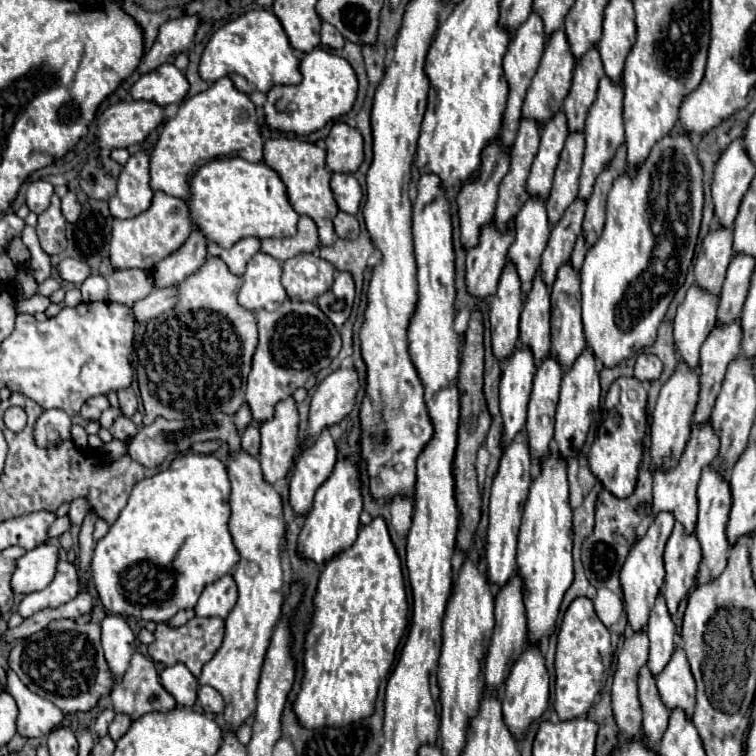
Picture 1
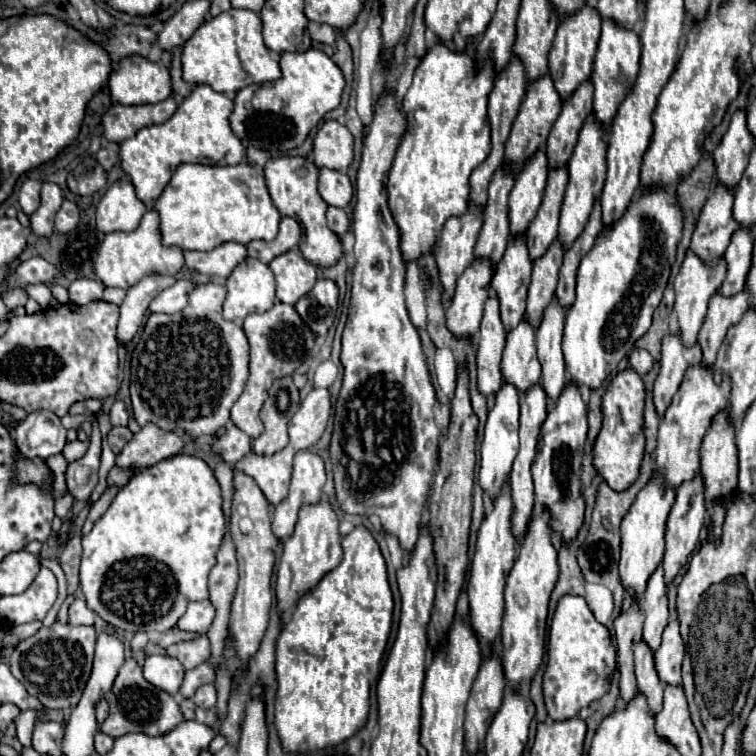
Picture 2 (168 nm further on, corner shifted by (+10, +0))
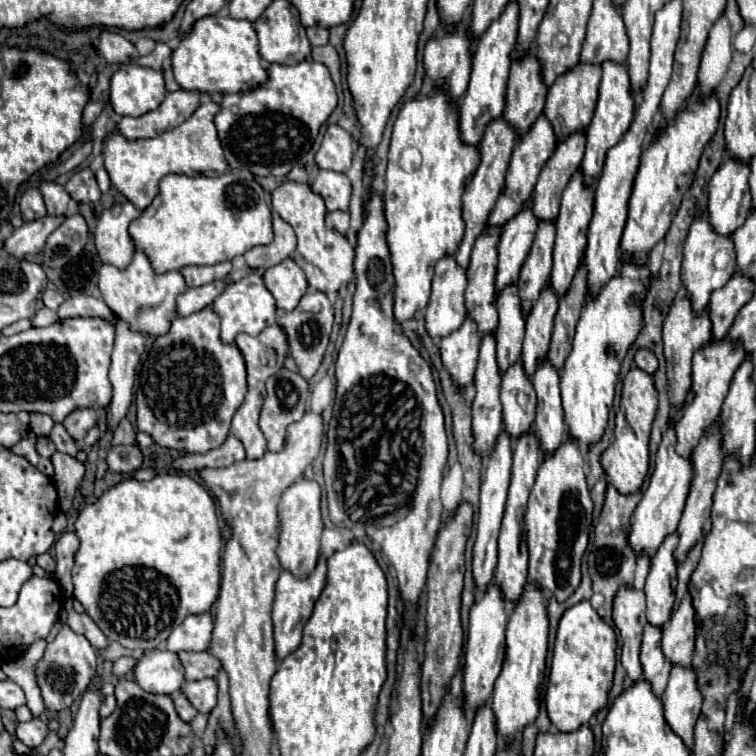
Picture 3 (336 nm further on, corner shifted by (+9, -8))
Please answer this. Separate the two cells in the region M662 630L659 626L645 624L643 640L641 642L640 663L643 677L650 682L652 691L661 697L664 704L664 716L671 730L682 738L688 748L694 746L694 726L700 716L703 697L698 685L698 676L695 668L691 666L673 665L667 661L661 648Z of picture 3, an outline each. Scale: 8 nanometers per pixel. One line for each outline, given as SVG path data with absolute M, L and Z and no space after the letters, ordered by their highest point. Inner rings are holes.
M645 624L641 642L640 663L643 677L650 682L656 696L662 697L673 666L667 661L661 648L662 630L659 626Z
M692 665L672 666L661 700L664 704L666 723L679 738L682 738L684 744L692 749L694 726L703 704L697 671Z

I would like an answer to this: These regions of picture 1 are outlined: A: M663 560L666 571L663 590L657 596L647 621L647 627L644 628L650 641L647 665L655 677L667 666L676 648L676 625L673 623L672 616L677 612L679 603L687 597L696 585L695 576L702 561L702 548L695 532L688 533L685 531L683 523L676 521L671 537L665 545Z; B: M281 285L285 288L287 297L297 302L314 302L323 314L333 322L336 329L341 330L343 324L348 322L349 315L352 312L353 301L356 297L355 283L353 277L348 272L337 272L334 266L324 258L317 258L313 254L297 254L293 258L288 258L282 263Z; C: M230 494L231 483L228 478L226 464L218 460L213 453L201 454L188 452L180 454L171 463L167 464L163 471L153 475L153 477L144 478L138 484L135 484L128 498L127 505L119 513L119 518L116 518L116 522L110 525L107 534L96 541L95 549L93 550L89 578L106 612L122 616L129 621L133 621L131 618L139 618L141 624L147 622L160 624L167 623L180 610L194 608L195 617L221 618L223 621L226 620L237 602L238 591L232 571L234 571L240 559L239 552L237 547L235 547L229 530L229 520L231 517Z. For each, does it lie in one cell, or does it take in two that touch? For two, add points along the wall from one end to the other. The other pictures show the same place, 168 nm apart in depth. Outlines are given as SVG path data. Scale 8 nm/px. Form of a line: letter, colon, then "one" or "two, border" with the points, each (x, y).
A: two, border (663, 590), (666, 608), (672, 615)
B: two, border (337, 272), (330, 286), (313, 301)
C: two, border (231, 573), (226, 573), (210, 583), (199, 594), (194, 607)

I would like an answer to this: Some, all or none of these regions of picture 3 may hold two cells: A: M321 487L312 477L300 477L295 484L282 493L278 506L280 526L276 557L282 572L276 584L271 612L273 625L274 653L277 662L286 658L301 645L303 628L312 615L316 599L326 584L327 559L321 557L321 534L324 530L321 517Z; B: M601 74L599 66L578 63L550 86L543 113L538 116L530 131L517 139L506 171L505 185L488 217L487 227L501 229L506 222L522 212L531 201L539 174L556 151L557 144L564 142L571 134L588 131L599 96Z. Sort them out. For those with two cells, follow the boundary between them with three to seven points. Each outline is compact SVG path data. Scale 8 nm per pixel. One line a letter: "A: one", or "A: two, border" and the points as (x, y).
A: two, border (320, 556), (314, 569), (306, 577), (297, 578), (289, 571), (282, 569)
B: two, border (543, 112), (543, 115), (551, 125), (555, 140), (558, 143)

